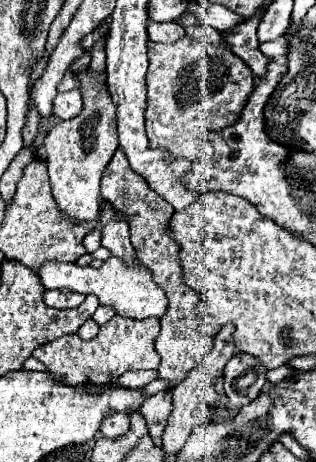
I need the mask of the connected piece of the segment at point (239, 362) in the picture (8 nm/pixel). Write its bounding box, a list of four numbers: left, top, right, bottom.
[224,354,268,410]

